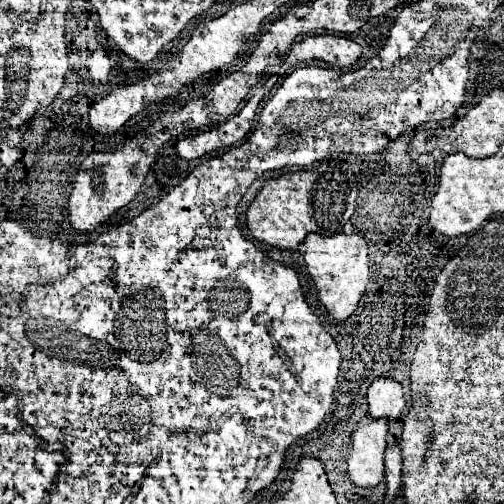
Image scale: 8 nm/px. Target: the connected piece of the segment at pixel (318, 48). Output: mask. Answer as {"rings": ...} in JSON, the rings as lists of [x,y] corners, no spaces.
{"rings":[[[333,34],[305,36],[305,40],[293,44],[291,52],[299,62],[325,60],[335,68],[349,68],[361,58],[361,46],[357,42]]]}

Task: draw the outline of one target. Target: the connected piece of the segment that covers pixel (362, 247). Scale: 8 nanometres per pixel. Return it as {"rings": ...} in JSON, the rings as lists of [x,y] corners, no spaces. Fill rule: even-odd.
{"rings":[[[353,230],[351,234],[347,232],[337,232],[333,236],[321,236],[321,234],[307,234],[305,242],[305,264],[307,264],[307,270],[317,286],[317,292],[319,292],[319,300],[321,304],[329,310],[329,314],[337,320],[345,320],[349,318],[355,308],[357,308],[357,302],[359,302],[359,296],[363,294],[363,290],[367,290],[367,278],[369,278],[369,242],[365,240],[365,236],[359,232],[359,230]]]}

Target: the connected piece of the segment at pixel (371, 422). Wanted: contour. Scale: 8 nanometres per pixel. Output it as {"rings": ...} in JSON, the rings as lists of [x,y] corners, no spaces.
{"rings":[[[363,416],[351,438],[347,474],[355,486],[371,488],[383,480],[383,454],[389,420]]]}

